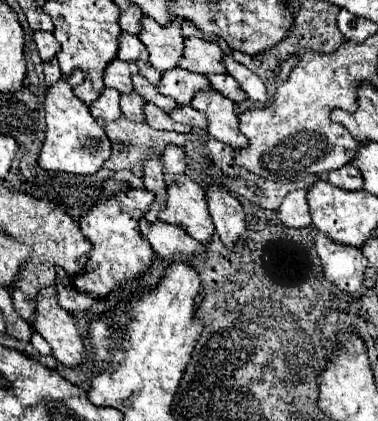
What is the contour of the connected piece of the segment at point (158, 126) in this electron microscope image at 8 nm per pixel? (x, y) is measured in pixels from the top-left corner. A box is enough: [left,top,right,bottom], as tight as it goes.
[144,104,192,132]

